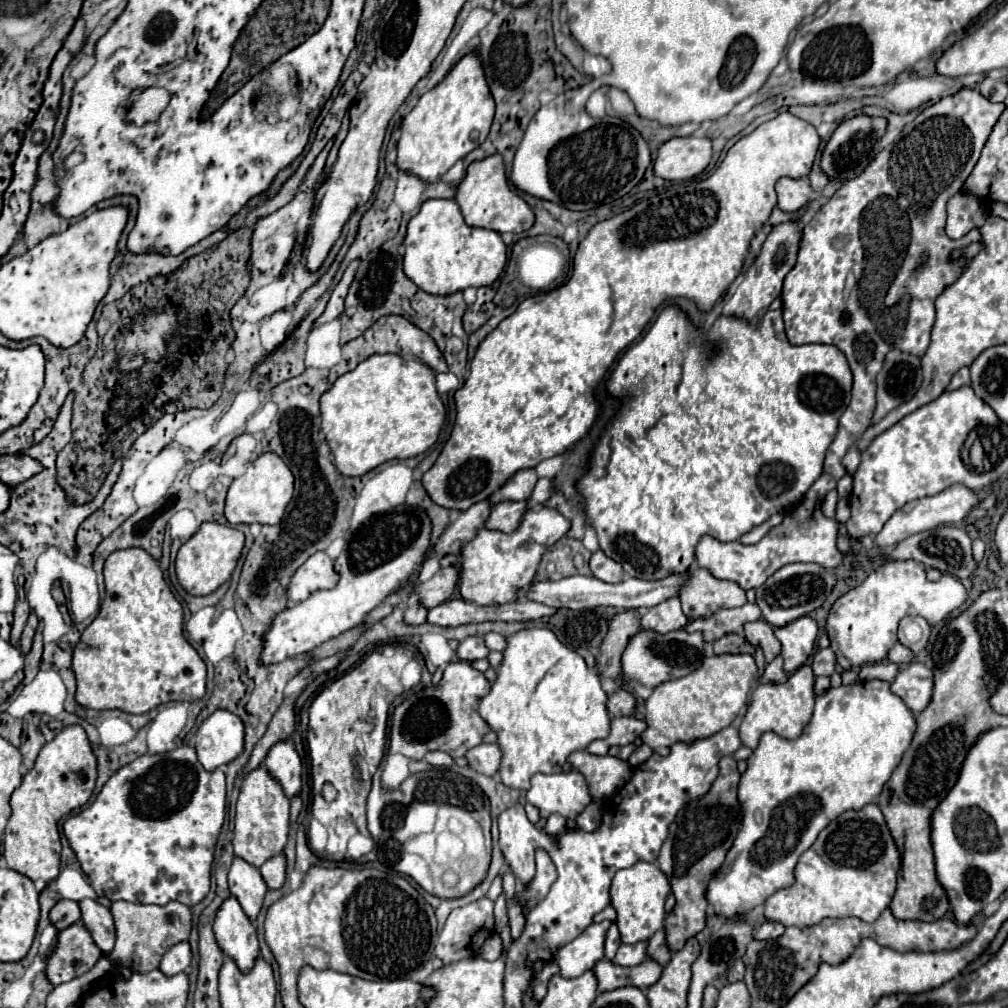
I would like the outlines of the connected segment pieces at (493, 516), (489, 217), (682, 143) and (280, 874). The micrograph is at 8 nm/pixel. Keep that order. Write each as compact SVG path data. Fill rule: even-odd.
M504 501L504 503L498 503L490 509L490 515L488 515L488 521L486 521L486 529L494 529L494 531L502 531L502 533L512 533L522 515L526 511L526 501Z
M494 153L486 159L480 159L468 165L466 177L458 185L456 201L470 227L484 227L498 233L506 233L506 231L522 233L530 229L534 223L534 213L528 207L528 203L508 185L506 169L504 169L500 153Z
M672 137L658 149L654 173L668 181L684 181L700 175L712 159L708 137Z
M278 855L276 859L268 859L268 863L260 867L260 873L264 875L268 889L280 889L284 885L284 869L286 869L284 855Z

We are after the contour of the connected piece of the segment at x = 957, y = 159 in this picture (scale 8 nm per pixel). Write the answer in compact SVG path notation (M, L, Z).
M968 87L940 99L908 123L902 139L888 149L882 149L860 179L852 179L852 183L842 185L804 227L800 259L788 273L788 279L784 279L784 323L792 345L834 345L846 355L854 373L852 401L838 421L838 433L828 447L824 461L824 471L836 481L846 475L846 467L842 465L844 455L872 421L876 407L876 373L882 369L886 353L890 349L900 349L916 357L924 355L930 343L930 329L934 325L934 301L960 277L966 265L964 261L952 263L950 253L982 238L979 229L974 228L963 239L948 239L944 233L946 203L964 187L1004 109L1004 103L992 103L978 89Z

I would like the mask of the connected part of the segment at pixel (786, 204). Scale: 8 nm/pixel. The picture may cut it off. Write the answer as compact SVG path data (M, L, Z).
M782 177L776 181L776 193L778 193L778 207L782 211L798 211L808 203L808 195L812 193L808 177L792 179Z

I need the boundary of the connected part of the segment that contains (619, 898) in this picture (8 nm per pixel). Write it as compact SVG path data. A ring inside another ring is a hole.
M636 863L632 867L620 869L614 875L612 889L610 889L610 899L612 907L616 909L616 925L620 929L620 939L622 943L640 943L648 941L658 929L662 929L666 911L664 911L664 901L666 895L670 893L670 883L666 875L654 865L654 863Z

